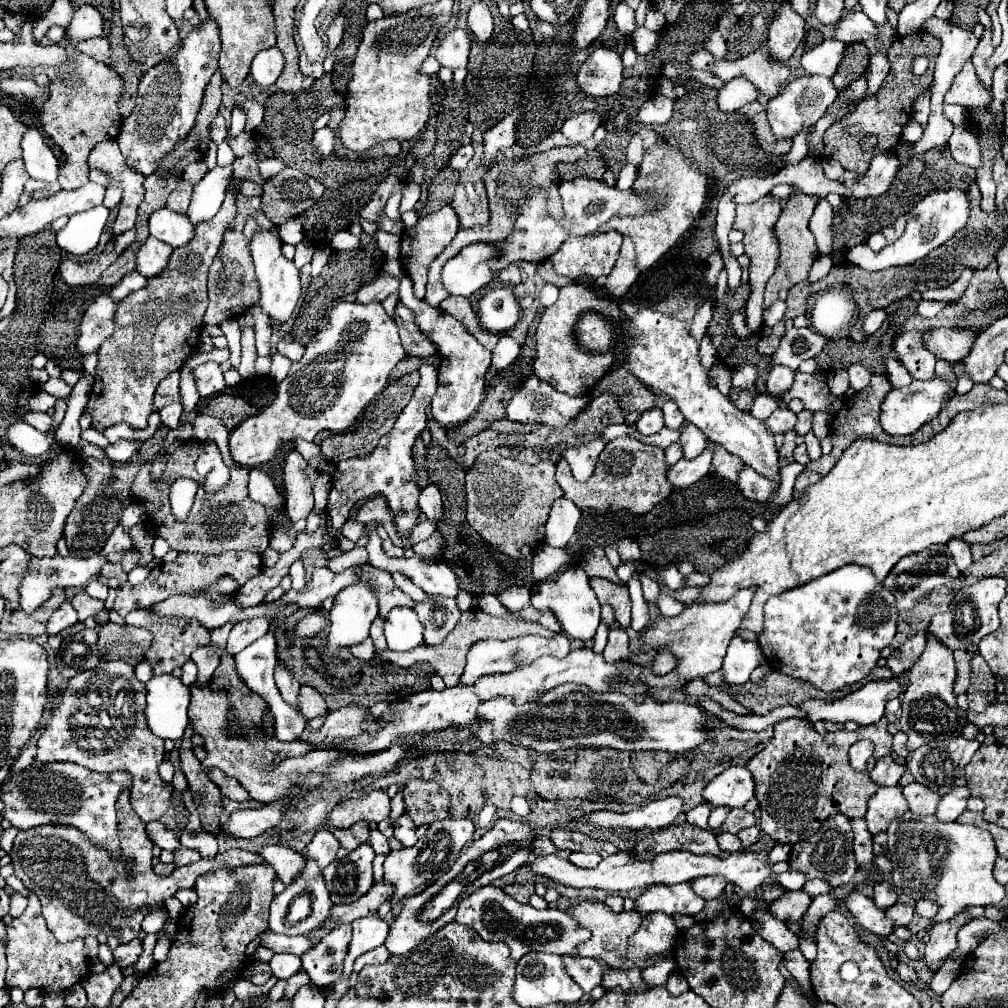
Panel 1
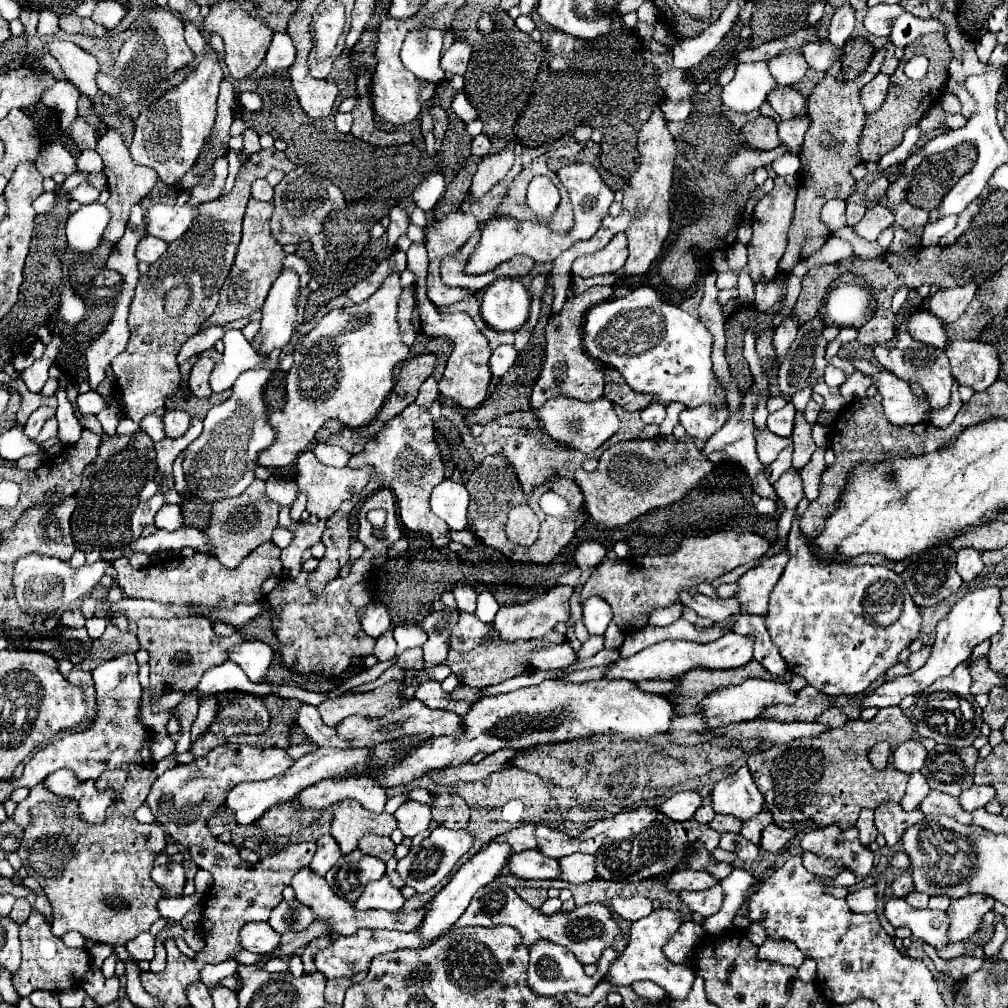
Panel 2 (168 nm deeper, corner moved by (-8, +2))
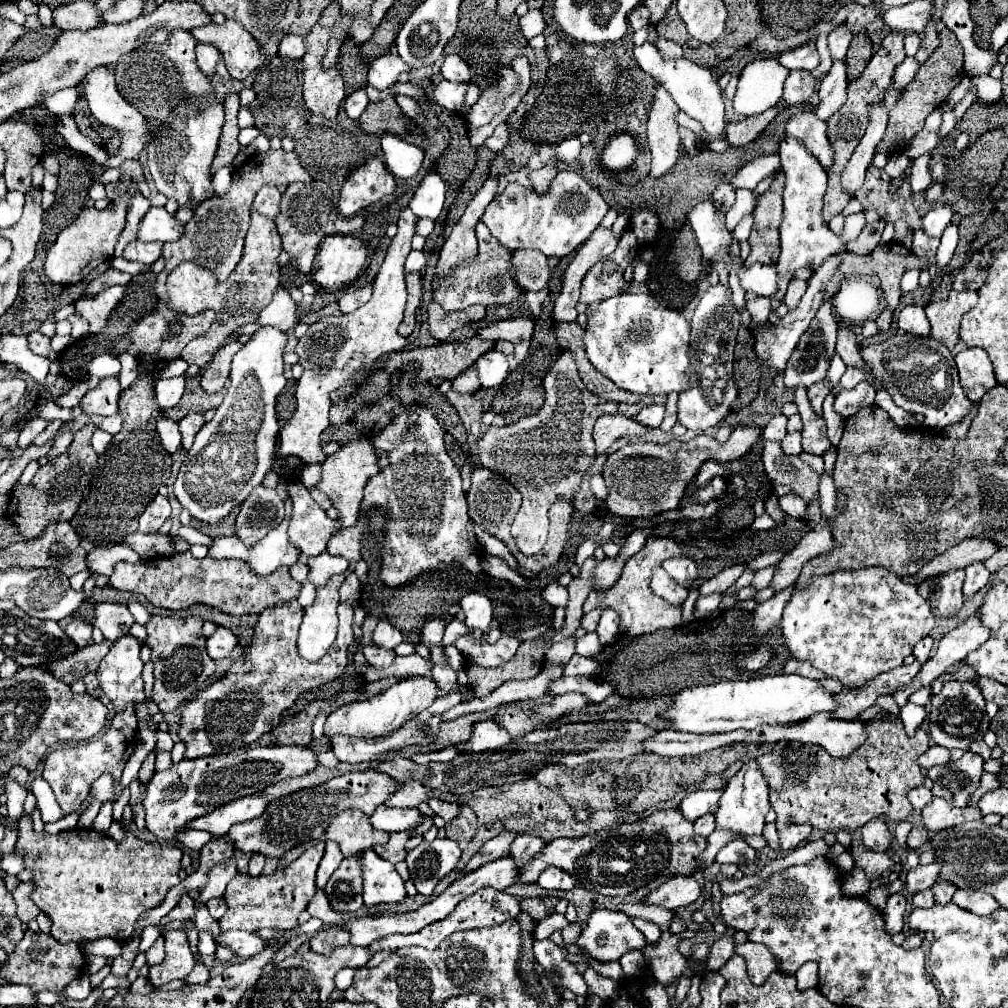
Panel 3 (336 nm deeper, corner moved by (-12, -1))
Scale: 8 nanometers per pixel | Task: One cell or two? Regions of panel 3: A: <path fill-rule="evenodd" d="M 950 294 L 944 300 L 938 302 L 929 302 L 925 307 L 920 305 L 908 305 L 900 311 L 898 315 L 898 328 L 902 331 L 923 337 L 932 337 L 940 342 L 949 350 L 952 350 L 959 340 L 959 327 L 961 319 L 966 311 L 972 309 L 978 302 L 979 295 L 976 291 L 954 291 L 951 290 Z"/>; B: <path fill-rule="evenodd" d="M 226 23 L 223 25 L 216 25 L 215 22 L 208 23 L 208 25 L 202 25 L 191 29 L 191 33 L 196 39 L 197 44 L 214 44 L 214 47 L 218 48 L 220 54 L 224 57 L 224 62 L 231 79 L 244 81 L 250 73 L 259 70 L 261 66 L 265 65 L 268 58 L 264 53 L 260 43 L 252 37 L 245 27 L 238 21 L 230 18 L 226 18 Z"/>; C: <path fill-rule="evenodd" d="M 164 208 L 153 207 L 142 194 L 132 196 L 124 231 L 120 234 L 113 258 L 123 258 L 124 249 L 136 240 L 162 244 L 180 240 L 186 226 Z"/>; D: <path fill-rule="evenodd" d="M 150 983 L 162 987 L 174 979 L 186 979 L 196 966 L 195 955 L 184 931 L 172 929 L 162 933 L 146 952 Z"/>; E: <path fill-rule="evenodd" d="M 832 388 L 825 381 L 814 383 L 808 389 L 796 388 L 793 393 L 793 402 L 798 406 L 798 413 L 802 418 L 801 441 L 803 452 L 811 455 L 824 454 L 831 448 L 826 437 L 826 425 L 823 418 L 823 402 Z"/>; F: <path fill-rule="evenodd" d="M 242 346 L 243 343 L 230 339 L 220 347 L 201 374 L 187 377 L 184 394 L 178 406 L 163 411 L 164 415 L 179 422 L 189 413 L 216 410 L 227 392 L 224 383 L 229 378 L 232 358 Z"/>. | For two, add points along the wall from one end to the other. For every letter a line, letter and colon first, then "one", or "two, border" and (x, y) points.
A: two, border (925, 307), (924, 312), (930, 325), (930, 335)
B: one
C: two, border (152, 207), (145, 213), (138, 225), (138, 239)
D: two, border (163, 935), (164, 958), (159, 963), (150, 967)
E: two, border (807, 389), (806, 395), (809, 405), (822, 416)
F: two, border (200, 374), (199, 385), (206, 392), (218, 392), (223, 389)

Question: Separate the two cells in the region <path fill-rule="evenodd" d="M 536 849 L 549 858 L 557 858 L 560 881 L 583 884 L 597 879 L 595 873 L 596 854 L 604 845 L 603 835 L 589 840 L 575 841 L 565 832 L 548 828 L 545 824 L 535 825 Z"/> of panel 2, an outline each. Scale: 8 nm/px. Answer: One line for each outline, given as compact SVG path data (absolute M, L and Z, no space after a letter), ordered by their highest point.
M545 824L535 825L536 849L549 858L562 858L570 854L596 854L604 845L603 835L589 838L589 840L575 841L565 832L548 828Z
M577 853L557 858L560 868L560 881L583 884L597 879L595 873L596 857L592 854Z

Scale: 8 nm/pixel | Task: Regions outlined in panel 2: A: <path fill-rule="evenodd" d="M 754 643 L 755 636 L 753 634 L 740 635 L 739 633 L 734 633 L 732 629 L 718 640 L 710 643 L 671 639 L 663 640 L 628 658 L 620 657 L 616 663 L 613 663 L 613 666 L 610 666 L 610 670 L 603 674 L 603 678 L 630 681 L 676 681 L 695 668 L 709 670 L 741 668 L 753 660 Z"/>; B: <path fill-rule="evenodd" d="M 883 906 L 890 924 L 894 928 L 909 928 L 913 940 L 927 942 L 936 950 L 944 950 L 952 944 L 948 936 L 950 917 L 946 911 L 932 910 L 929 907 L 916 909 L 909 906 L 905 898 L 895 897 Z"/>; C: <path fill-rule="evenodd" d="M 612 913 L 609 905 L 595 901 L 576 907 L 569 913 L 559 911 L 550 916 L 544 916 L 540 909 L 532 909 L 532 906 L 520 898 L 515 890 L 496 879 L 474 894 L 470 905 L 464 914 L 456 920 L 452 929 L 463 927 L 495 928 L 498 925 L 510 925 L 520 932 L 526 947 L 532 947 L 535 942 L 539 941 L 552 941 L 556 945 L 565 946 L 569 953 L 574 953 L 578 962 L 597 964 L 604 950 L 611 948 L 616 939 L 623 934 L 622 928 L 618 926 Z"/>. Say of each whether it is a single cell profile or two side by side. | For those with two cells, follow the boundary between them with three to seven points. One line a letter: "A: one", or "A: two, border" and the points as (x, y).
A: one
B: one
C: one

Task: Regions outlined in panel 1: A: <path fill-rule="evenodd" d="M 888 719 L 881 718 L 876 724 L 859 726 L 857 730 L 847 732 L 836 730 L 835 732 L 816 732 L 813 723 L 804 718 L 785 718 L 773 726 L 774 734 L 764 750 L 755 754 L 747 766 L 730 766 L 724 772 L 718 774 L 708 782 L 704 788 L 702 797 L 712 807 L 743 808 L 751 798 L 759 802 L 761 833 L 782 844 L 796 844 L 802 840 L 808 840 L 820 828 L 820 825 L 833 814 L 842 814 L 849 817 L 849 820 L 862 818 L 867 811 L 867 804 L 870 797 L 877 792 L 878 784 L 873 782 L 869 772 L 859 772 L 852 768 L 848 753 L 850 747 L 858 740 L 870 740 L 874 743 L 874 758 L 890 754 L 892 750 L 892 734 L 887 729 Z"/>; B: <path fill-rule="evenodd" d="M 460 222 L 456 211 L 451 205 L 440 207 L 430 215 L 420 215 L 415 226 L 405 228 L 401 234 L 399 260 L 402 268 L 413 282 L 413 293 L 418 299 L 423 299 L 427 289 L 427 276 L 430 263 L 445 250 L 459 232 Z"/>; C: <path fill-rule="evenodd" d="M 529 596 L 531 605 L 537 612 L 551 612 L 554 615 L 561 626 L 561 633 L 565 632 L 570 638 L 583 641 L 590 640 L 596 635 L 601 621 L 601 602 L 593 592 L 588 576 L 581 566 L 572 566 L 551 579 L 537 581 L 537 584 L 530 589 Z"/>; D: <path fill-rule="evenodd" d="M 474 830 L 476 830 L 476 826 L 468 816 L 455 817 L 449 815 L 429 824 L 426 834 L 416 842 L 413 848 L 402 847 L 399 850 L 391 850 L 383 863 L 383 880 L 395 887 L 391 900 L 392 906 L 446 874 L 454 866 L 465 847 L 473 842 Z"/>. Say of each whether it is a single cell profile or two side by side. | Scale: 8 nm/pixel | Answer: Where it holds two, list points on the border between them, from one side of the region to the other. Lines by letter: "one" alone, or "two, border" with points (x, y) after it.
A: two, border (745, 766), (754, 782), (755, 796)
B: one
C: one
D: one

